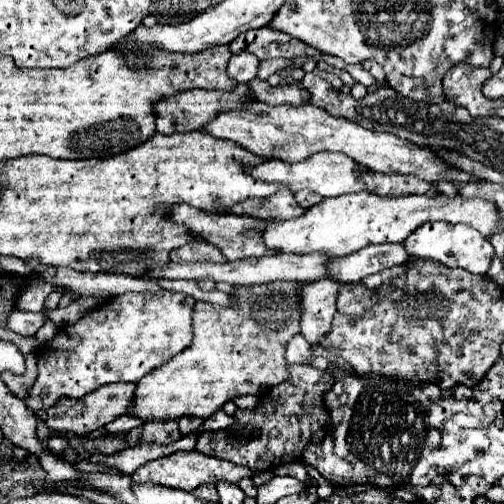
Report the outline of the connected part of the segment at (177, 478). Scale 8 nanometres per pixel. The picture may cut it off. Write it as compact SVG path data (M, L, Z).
M191 450L191 452L175 452L171 456L165 456L165 458L157 458L157 460L151 460L143 466L139 466L135 472L133 472L133 480L137 482L155 482L155 484L167 484L167 486L175 486L175 488L181 488L181 490L193 490L201 484L207 484L207 482L217 482L217 480L227 480L227 482L233 482L237 484L241 478L245 476L253 476L253 470L251 468L245 468L245 466L237 466L233 462L227 462L227 460L221 460L221 458L213 458L213 456L205 456L197 450Z

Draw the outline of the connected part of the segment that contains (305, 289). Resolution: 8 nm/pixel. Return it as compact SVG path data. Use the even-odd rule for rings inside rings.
M321 278L313 282L303 282L299 288L301 306L301 334L309 344L319 344L331 328L331 320L337 312L335 298L339 292L339 282L331 278Z

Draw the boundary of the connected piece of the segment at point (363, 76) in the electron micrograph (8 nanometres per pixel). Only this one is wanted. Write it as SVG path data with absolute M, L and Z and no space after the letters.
M361 64L346 65L345 70L350 73L357 83L363 84L366 87L375 83L374 79L372 79L370 74L361 66Z

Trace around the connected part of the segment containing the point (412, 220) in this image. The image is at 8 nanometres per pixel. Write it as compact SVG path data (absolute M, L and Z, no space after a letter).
M371 192L341 194L335 198L323 198L323 202L307 208L301 216L293 220L263 220L265 228L261 238L265 246L273 252L293 252L293 254L325 254L329 258L339 258L351 252L357 252L369 244L389 244L403 242L417 226L443 220L449 224L467 224L479 230L485 238L495 234L497 212L495 204L481 198L447 198L445 194L437 198L429 196L399 196L399 198L381 198L371 196Z

